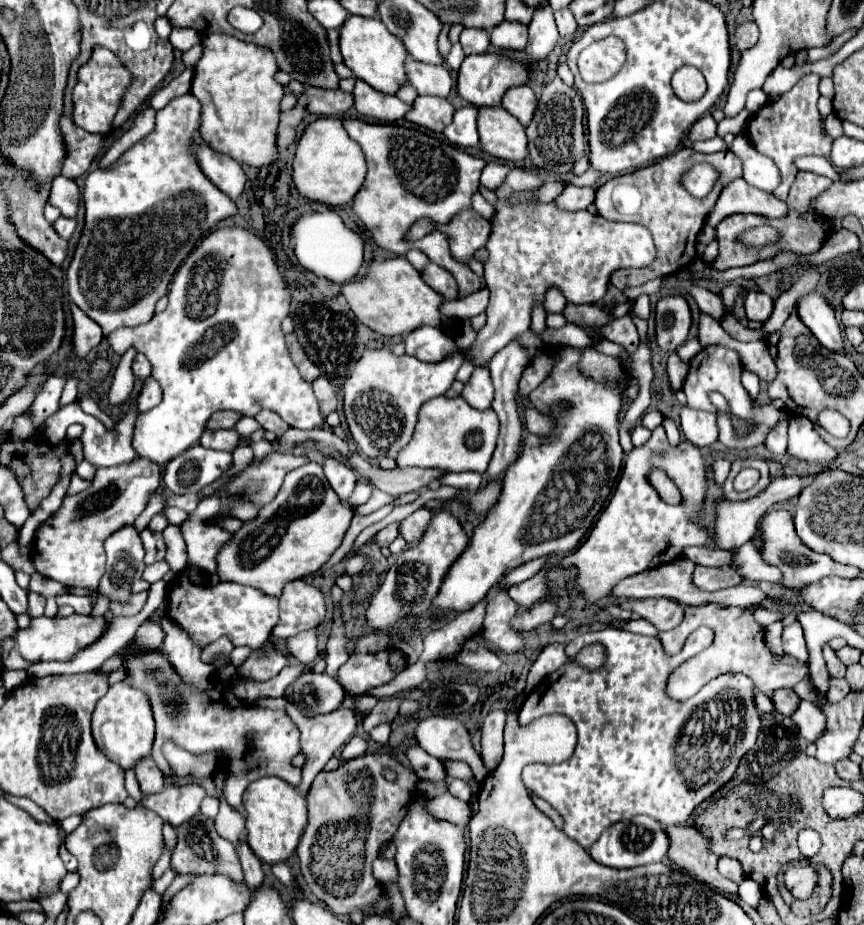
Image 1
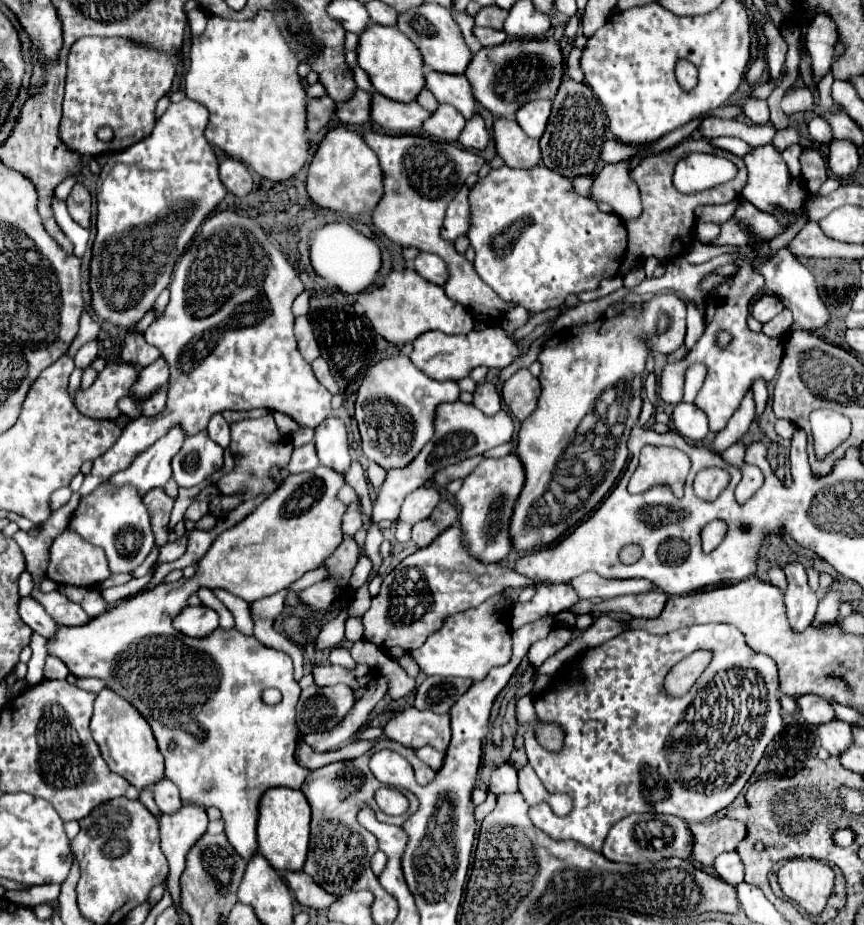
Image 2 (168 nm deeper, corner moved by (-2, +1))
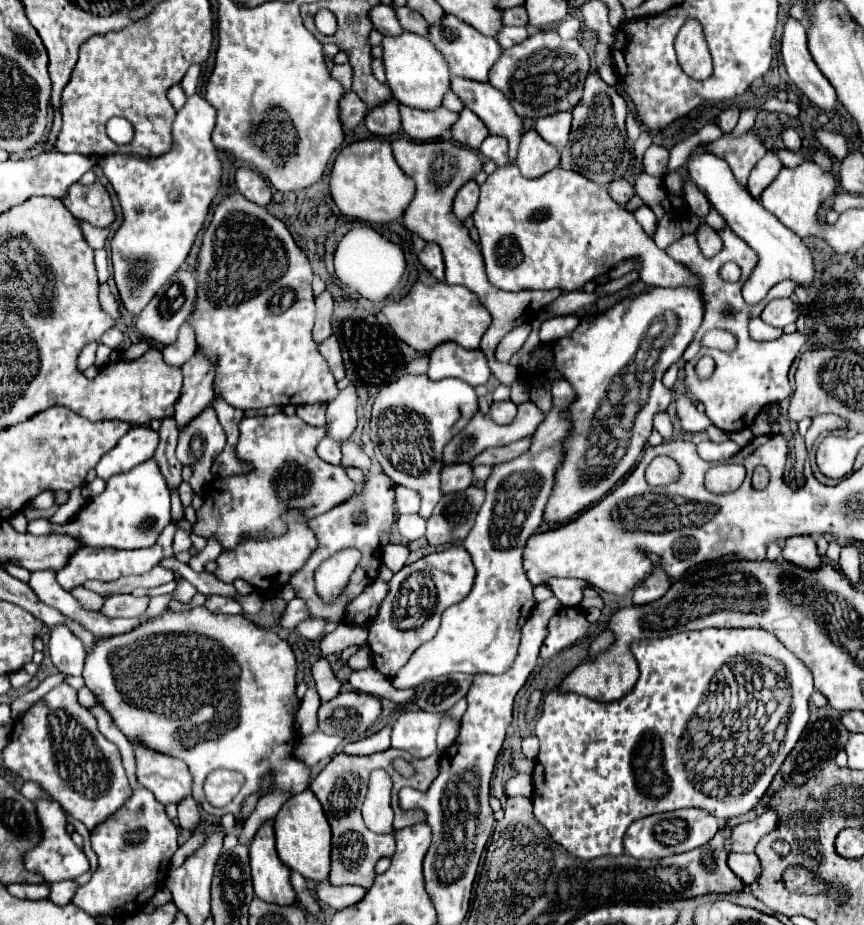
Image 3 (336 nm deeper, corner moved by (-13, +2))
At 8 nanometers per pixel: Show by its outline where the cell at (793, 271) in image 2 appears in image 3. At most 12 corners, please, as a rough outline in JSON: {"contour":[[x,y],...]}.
{"contour":[[701,144],[685,168],[727,226],[759,254],[743,286],[757,304],[785,278],[815,278],[805,242]]}

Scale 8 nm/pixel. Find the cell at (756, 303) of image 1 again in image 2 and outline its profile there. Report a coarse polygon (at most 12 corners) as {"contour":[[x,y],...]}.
{"contour":[[772,293],[752,305],[752,317],[768,323],[784,305]]}

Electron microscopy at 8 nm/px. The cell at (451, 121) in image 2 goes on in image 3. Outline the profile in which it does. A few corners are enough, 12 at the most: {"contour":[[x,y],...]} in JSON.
{"contour":[[463,108],[451,136],[477,150],[489,130],[475,112]]}

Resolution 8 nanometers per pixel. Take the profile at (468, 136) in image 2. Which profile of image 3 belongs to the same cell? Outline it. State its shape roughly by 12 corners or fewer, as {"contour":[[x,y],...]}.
{"contour":[[489,136],[479,148],[499,168],[509,164],[507,140]]}

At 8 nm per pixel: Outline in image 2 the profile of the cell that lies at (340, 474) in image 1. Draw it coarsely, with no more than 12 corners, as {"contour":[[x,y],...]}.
{"contour":[[338,417],[318,425],[314,445],[322,465],[350,471],[346,427]]}

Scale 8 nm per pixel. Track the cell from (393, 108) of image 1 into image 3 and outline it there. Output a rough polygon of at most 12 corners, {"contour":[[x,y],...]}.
{"contour":[[401,106],[403,132],[417,142],[441,138],[459,114]]}

